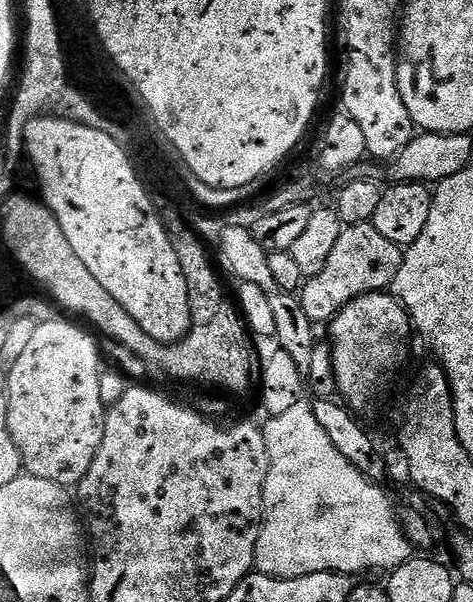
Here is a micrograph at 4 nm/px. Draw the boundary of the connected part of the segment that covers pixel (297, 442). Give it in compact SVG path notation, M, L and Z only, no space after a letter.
M307 402L295 403L287 413L282 413L282 417L271 417L268 424L263 424L264 444L268 454L268 472L264 482L264 509L260 520L260 536L256 542L256 566L255 570L262 575L269 575L275 579L293 579L294 577L306 577L310 573L338 573L349 577L357 577L363 571L384 571L391 573L397 567L401 567L410 558L410 544L404 530L401 527L401 520L397 512L392 512L392 505L387 497L379 491L380 487L375 482L364 478L364 475L348 463L346 458L339 453L338 449L331 444L326 431L320 427L315 419L315 413Z

